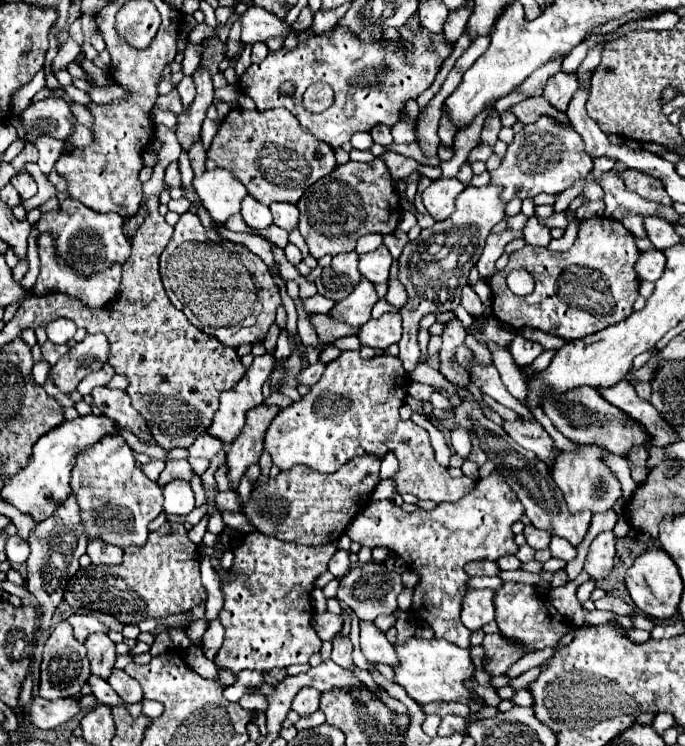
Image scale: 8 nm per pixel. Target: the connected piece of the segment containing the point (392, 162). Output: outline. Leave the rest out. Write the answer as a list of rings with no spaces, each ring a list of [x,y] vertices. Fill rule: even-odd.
[[[388,150],[388,152],[386,152],[384,156],[380,156],[380,158],[382,158],[384,164],[388,166],[390,174],[392,174],[394,178],[398,178],[398,180],[410,176],[414,170],[420,168],[420,164],[418,164],[416,160],[412,160],[412,158],[408,158],[408,156],[402,156],[402,154],[398,154],[398,152],[392,152],[392,150]]]

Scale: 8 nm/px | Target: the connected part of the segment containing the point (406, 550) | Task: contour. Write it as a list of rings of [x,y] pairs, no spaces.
[[[494,470],[488,478],[478,480],[476,488],[462,500],[454,504],[442,502],[434,510],[418,508],[416,512],[404,512],[390,500],[370,502],[348,526],[348,536],[362,546],[384,546],[400,556],[408,568],[420,576],[420,582],[414,586],[414,618],[428,624],[434,630],[434,638],[444,638],[456,646],[468,648],[472,632],[460,622],[462,598],[468,592],[470,580],[464,568],[468,562],[498,560],[516,554],[518,544],[514,542],[510,526],[520,520],[522,514],[524,508],[520,500]]]

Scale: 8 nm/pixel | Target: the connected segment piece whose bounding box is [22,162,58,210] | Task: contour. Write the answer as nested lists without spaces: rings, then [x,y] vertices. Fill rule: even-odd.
[[[32,162],[26,164],[26,170],[30,172],[30,176],[34,176],[34,180],[36,180],[36,184],[38,184],[38,194],[36,194],[32,200],[24,200],[24,202],[22,202],[22,206],[24,206],[26,210],[38,208],[38,206],[44,204],[46,200],[56,198],[56,194],[58,194],[56,186],[48,180],[48,176],[44,176],[44,174],[40,172],[40,168],[36,168],[36,164],[32,164]]]

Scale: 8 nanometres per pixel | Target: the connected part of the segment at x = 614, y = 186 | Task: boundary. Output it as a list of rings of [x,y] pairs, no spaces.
[[[616,172],[602,174],[598,184],[606,192],[604,202],[606,202],[606,216],[608,218],[622,220],[622,218],[632,216],[632,214],[642,216],[642,218],[646,218],[646,216],[658,216],[660,204],[650,202],[650,200],[646,200],[642,196],[636,196],[634,192],[626,190]]]

